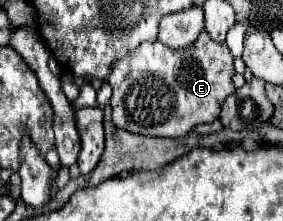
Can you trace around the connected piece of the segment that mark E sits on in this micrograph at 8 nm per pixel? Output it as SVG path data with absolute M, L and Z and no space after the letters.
M202 31L198 39L182 51L166 49L158 41L142 43L126 57L114 61L110 67L108 83L112 87L112 97L110 97L112 125L146 137L168 137L168 139L184 137L196 125L212 123L220 117L222 103L226 101L228 95L236 91L232 77L234 77L234 57L230 55L230 49L226 47L226 43L218 45L216 41L212 41L206 31Z

